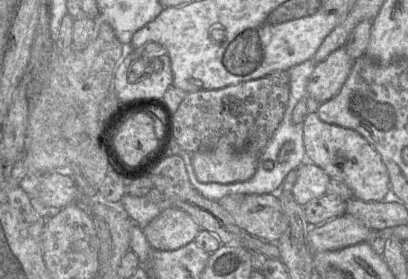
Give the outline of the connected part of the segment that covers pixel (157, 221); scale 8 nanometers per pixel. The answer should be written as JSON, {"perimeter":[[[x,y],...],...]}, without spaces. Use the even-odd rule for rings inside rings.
{"perimeter":[[[170,207],[155,217],[143,233],[154,250],[173,251],[193,242],[200,230],[188,213]]]}

